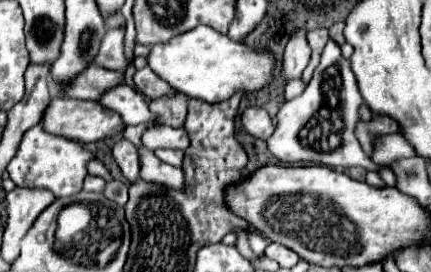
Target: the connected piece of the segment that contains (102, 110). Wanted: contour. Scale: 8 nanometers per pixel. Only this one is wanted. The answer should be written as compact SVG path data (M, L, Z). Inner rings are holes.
M62 97L52 99L50 107L44 113L42 123L44 123L44 129L54 135L62 135L66 139L78 139L84 143L116 137L126 127L122 119L114 115L114 111L106 111L106 107L102 107L98 101L80 101L80 99L62 99Z

